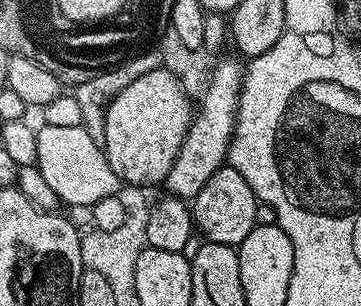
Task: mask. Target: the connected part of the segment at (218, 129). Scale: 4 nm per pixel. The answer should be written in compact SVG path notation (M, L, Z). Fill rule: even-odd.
M235 56L232 57L226 58L225 61L217 60L213 64L212 78L208 80L204 96L199 98L192 125L174 159L174 167L170 167L166 179L162 182L163 188L168 188L165 190L173 197L185 199L196 197L198 191L206 187L210 175L214 175L214 171L225 168L232 133L236 129L236 112L245 71L245 66Z

